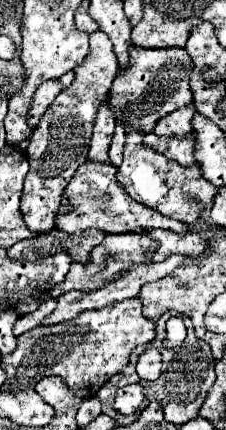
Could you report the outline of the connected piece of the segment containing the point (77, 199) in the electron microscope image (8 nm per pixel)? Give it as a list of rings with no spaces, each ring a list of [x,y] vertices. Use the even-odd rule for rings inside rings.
[[[86,161],[74,173],[72,181],[64,189],[64,197],[56,215],[56,227],[64,233],[78,233],[84,229],[100,229],[104,233],[128,233],[128,231],[144,231],[144,229],[170,229],[174,233],[188,233],[188,225],[164,217],[158,211],[152,211],[146,205],[136,203],[116,179],[116,167],[110,163],[92,163]]]

